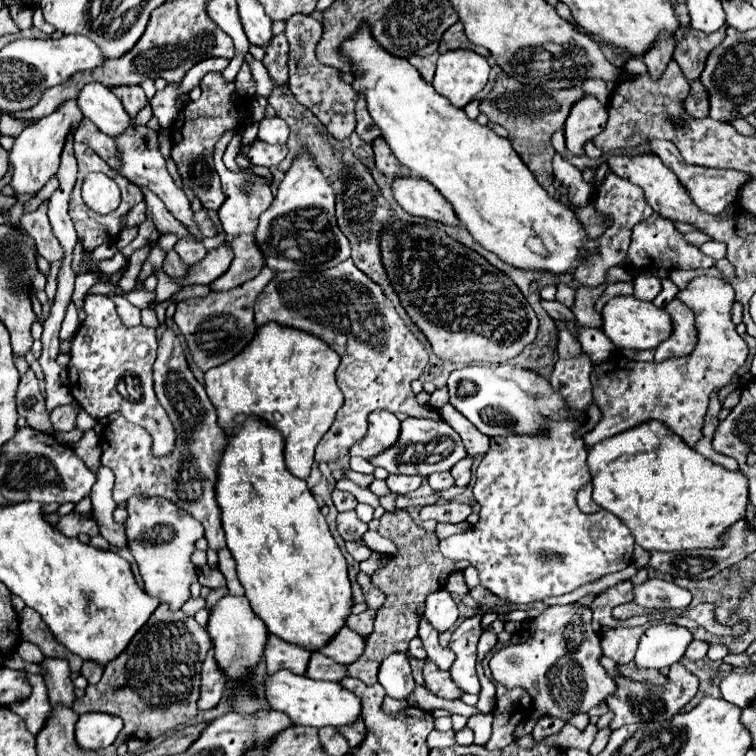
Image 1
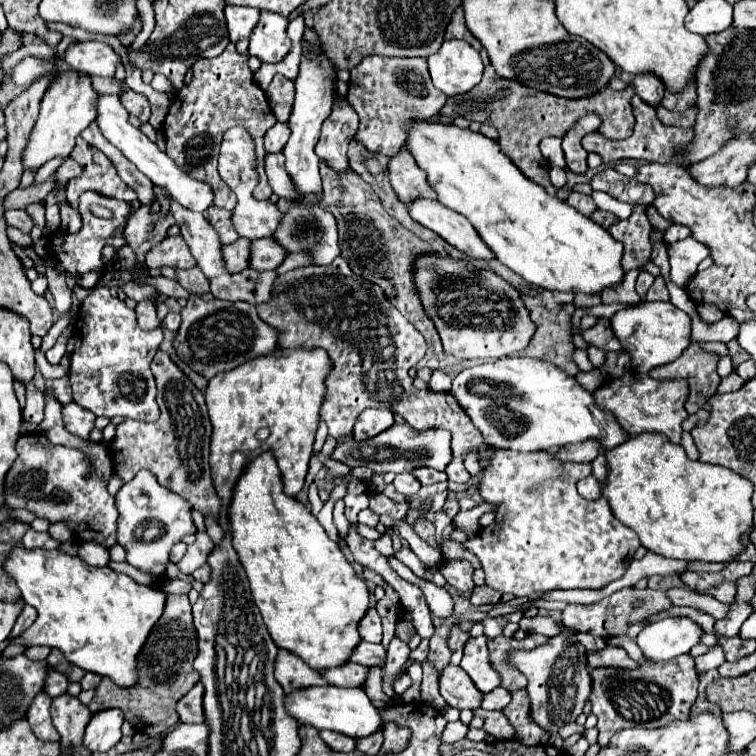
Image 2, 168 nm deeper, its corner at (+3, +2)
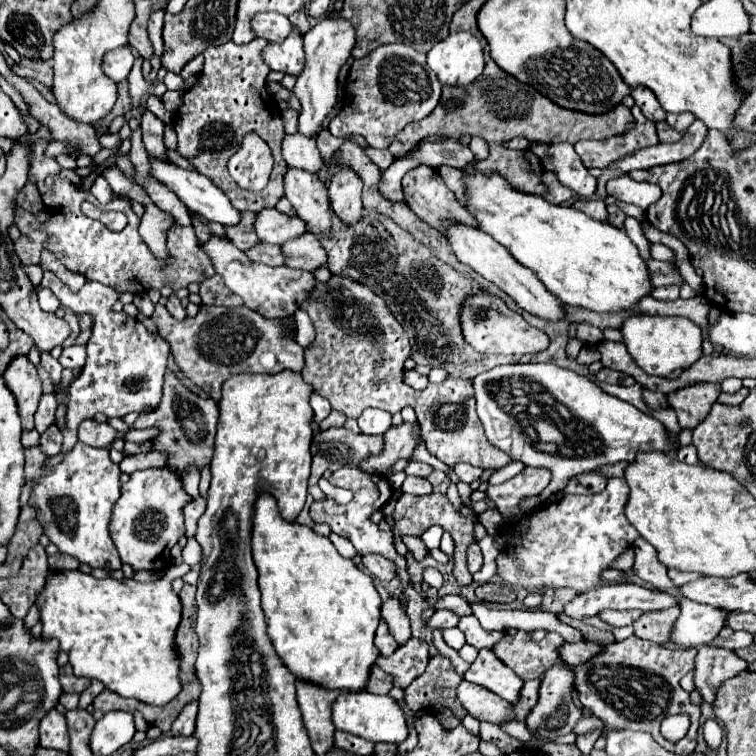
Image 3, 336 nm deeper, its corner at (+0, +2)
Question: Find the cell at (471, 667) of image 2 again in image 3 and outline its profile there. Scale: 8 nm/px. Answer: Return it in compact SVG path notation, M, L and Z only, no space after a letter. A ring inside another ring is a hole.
M481 650L477 660L471 664L469 672L465 674L465 680L475 682L501 698L519 698L523 680L515 676L491 650Z

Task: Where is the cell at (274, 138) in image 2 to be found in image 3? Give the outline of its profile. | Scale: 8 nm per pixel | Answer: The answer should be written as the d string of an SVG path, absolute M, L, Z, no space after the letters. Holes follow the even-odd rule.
M341 102L335 104L335 110L333 114L327 116L327 120L323 122L323 126L311 136L303 136L303 134L287 134L285 140L283 140L283 158L289 166L295 166L295 168L301 168L301 170L307 170L311 174L319 174L321 168L325 166L323 162L323 156L317 148L317 136L321 130L329 128L329 122L339 114L339 108L341 108Z

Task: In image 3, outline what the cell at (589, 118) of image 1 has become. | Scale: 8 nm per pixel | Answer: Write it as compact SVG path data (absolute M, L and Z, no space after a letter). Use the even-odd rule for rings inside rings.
M567 142L551 144L541 164L543 170L551 170L553 174L557 174L559 182L571 188L577 196L589 198L597 190L597 180L587 172L587 168L581 164L581 158Z

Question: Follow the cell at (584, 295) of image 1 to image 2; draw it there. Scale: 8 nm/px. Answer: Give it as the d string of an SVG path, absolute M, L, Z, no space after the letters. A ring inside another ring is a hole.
M598 318L596 326L592 326L588 330L582 330L582 336L584 336L586 342L590 342L590 344L606 350L606 352L622 350L620 342L616 340L616 336L614 336L614 332L610 328L610 320L608 318Z

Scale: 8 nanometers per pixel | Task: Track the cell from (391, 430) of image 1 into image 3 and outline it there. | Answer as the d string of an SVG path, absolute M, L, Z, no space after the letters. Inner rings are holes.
M367 408L363 410L363 414L357 418L359 422L359 430L363 434L369 436L379 436L383 434L389 426L391 426L391 414L383 412L383 410L375 410L375 408Z

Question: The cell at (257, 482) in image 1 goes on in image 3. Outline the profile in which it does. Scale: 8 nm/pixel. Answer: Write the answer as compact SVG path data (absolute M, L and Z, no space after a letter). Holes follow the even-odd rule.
M261 494L255 502L251 546L253 560L259 570L261 608L265 612L267 636L287 670L295 674L297 680L325 686L329 690L365 690L371 666L375 666L375 658L379 658L379 648L373 638L381 618L381 598L371 576L359 570L353 560L343 558L329 538L319 536L297 522L285 522L279 516L275 498L269 494Z

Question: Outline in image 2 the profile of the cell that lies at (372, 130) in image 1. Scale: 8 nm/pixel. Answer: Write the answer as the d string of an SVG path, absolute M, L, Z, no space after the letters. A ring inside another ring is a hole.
M366 56L352 72L346 94L360 116L356 140L370 152L396 156L406 140L402 124L408 120L432 118L446 104L446 96L432 86L426 58L384 58Z

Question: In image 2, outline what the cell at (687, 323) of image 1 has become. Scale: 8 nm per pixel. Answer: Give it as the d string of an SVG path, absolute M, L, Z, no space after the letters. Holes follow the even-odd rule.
M690 340L688 350L676 362L670 362L668 366L656 366L650 370L652 378L686 378L690 382L690 398L686 402L688 414L696 414L708 398L716 394L716 388L720 384L720 376L716 372L718 364L716 352L706 352L700 342Z

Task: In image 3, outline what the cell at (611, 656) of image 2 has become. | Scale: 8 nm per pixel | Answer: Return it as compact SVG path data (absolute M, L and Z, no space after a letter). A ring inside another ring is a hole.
M563 642L561 648L559 648L559 658L563 664L569 664L569 666L577 666L577 664L583 664L587 662L591 656L595 656L597 652L601 652L601 646L597 646L595 642Z

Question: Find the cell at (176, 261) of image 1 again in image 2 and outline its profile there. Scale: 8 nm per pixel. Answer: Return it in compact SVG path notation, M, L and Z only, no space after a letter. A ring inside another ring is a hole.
M192 266L188 270L174 270L176 276L178 276L178 282L194 292L194 294L202 294L202 292L208 292L210 286L208 286L208 278L204 278L204 272L198 268L198 266Z

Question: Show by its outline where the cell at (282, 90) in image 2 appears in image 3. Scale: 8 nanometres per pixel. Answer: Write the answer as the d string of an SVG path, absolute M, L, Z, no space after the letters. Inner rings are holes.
M283 110L281 112L281 120L285 124L285 132L287 134L297 134L299 128L297 128L297 118L299 118L299 112L297 110Z

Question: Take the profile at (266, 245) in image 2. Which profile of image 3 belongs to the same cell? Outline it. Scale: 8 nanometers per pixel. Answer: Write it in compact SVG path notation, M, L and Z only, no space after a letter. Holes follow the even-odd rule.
M309 232L295 240L285 242L283 254L287 258L289 268L301 268L301 270L315 272L317 268L327 264L327 252L323 250L321 242Z

